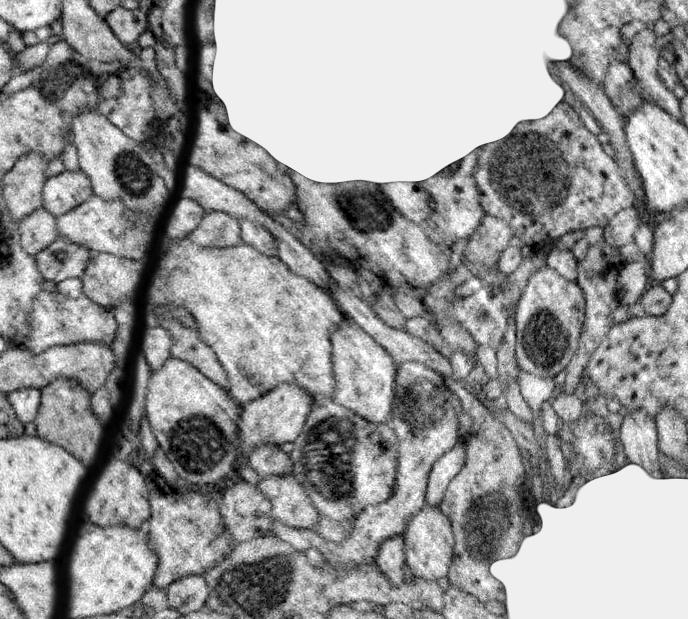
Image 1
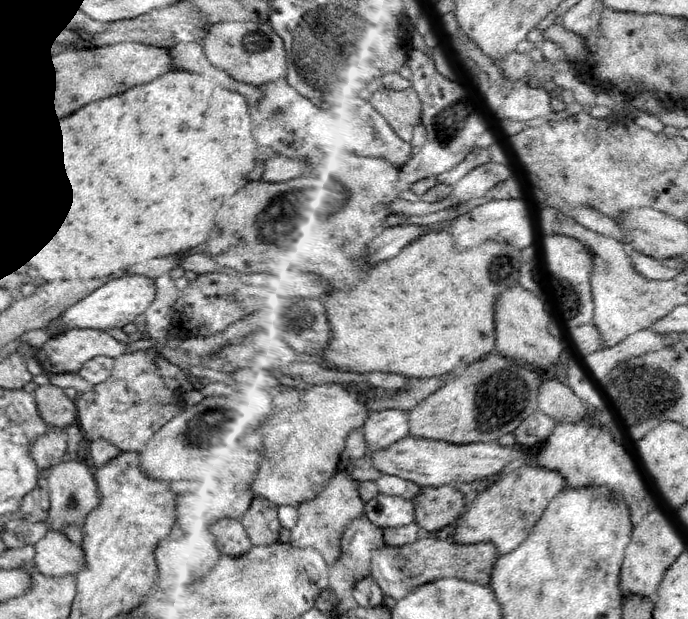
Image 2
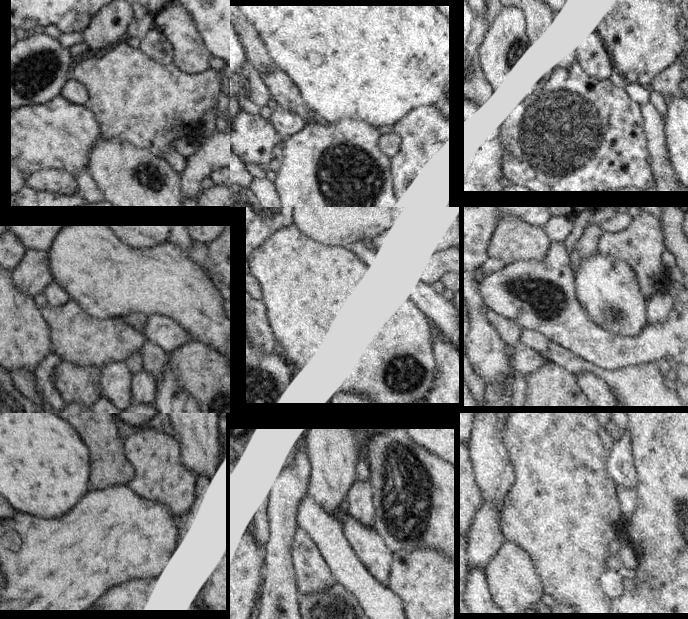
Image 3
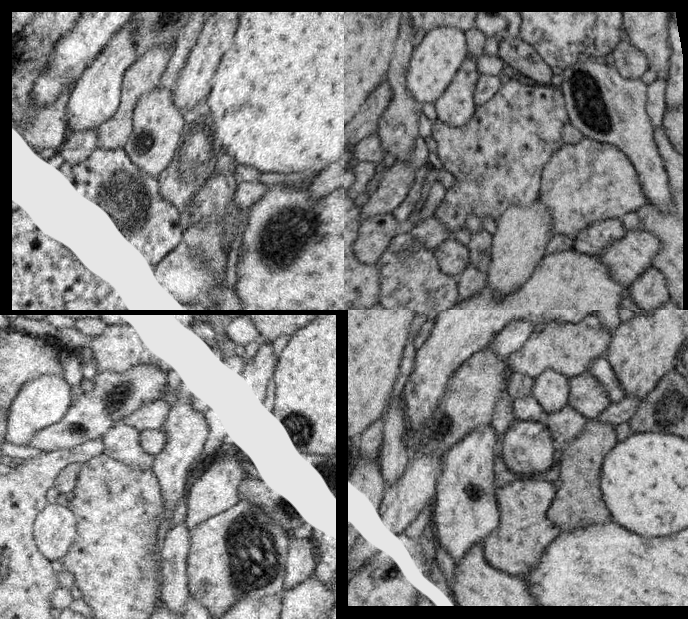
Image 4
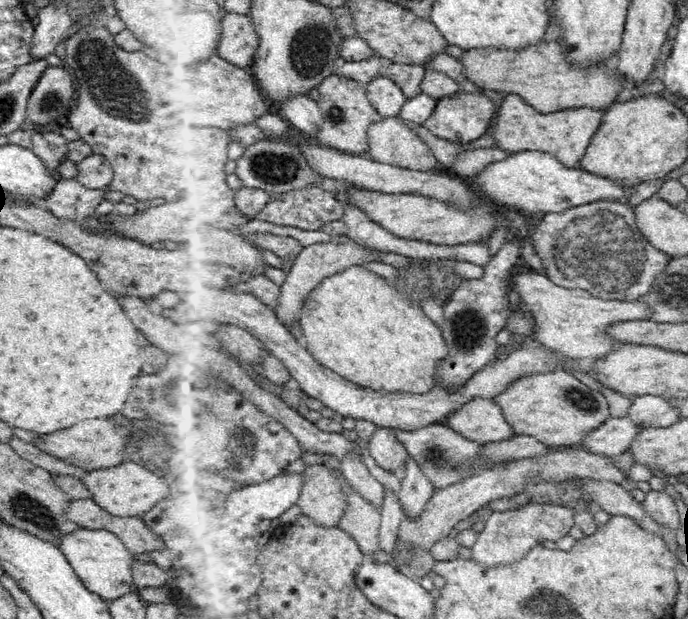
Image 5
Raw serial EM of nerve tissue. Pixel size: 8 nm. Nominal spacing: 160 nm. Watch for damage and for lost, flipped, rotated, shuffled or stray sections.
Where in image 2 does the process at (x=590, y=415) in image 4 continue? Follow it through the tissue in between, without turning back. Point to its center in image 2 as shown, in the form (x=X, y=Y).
(x=360, y=538)

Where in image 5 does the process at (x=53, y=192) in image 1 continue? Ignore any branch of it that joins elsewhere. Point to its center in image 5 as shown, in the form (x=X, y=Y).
(x=238, y=46)

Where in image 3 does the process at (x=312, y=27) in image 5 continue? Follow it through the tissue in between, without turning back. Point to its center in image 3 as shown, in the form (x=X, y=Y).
(x=109, y=278)

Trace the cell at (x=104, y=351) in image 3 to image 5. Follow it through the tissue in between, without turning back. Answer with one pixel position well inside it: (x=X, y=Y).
(x=347, y=112)

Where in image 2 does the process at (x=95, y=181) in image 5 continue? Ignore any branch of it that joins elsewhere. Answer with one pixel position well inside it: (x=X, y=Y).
(x=64, y=353)

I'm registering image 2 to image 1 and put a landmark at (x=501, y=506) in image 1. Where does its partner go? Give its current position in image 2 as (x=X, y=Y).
(x=612, y=146)

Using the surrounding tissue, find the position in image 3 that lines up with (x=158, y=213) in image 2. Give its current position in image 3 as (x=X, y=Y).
(x=329, y=61)

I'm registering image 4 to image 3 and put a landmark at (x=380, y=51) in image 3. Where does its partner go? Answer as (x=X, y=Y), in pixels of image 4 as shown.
(x=290, y=86)

